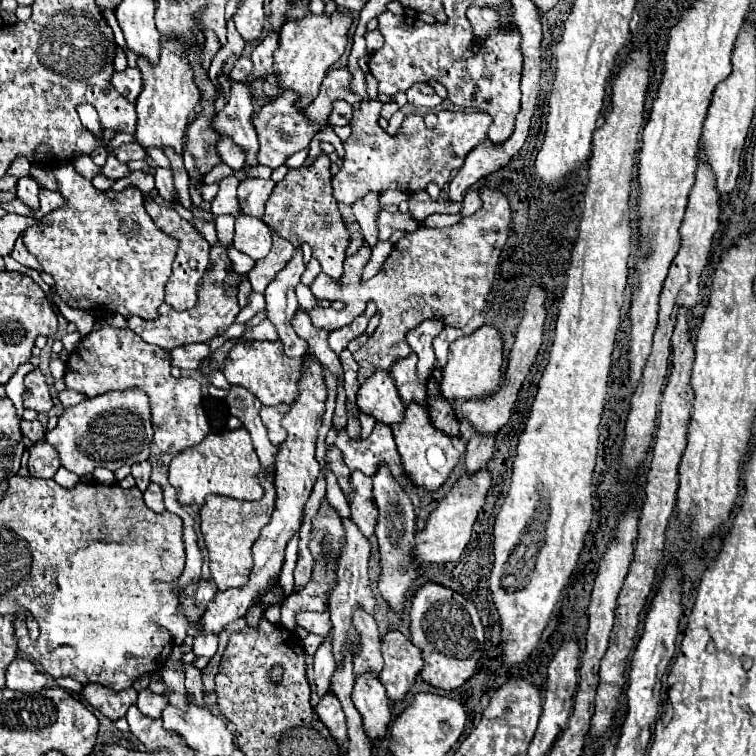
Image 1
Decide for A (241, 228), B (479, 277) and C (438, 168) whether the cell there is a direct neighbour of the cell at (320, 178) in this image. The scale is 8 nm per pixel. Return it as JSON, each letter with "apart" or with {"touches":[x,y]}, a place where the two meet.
{"A":{"touches":[267,225]},"B":{"touches":[332,278]},"C":{"touches":[332,191]}}

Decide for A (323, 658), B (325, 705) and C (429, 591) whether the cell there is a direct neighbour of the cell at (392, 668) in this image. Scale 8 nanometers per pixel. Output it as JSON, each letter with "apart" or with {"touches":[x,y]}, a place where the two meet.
{"A":"apart","B":"apart","C":{"touches":[420,654]}}

